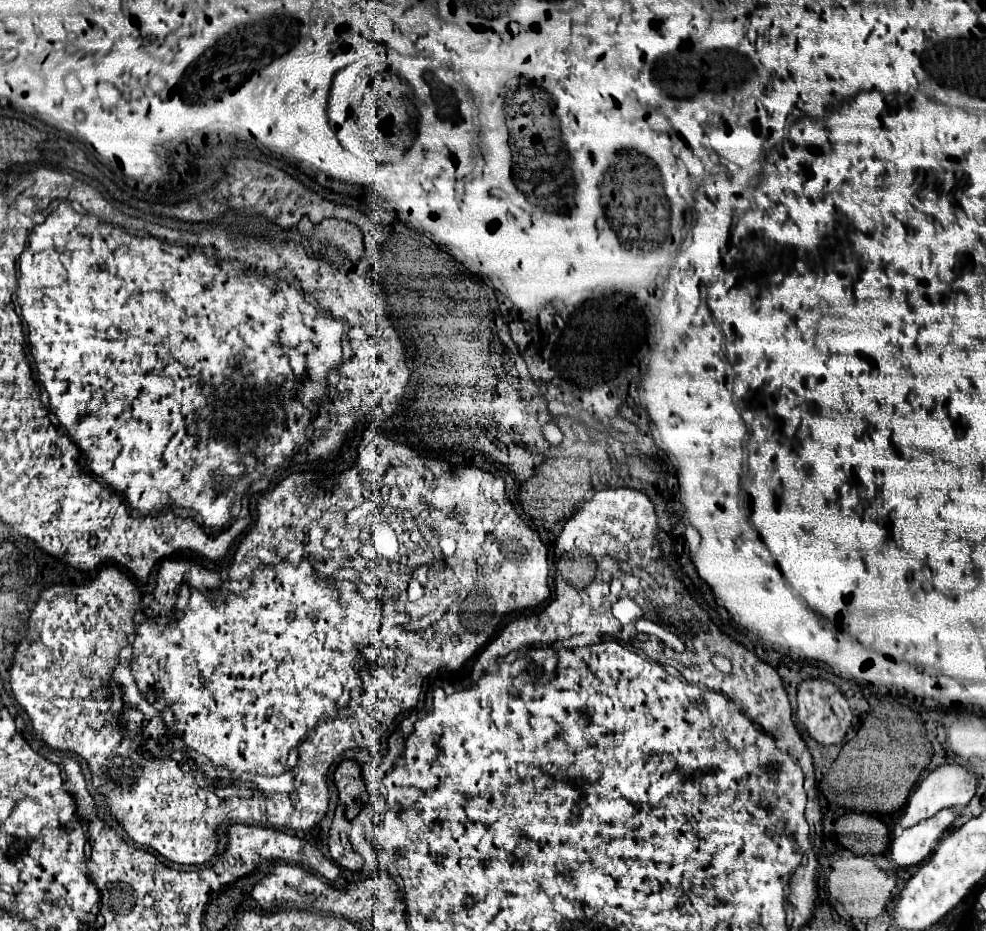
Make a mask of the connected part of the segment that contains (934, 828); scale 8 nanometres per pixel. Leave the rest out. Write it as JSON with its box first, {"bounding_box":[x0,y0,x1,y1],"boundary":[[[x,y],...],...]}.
{"bounding_box":[888,808,956,868],"boundary":[[[954,808],[940,810],[932,818],[926,818],[922,822],[918,822],[916,826],[912,826],[910,830],[904,830],[902,834],[894,836],[890,840],[890,848],[888,848],[888,858],[890,858],[892,866],[910,868],[910,866],[916,866],[922,860],[926,860],[932,854],[934,844],[938,842],[940,834],[948,826],[952,826],[954,820],[956,820]]]}

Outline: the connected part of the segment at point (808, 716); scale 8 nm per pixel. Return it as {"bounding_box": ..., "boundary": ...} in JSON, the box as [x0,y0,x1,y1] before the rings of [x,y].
{"bounding_box":[798,680,852,746],"boundary":[[[804,680],[798,686],[798,722],[806,728],[806,732],[810,734],[810,738],[814,738],[818,744],[824,746],[832,746],[832,744],[840,744],[842,738],[846,736],[850,724],[852,724],[852,710],[846,702],[846,698],[840,694],[840,690],[826,680]]]}

